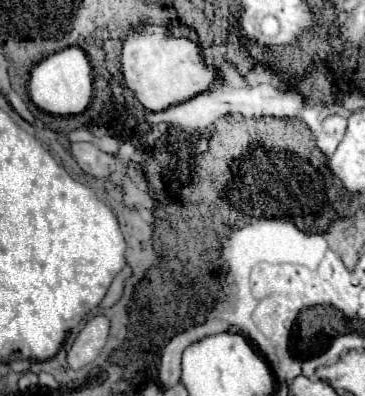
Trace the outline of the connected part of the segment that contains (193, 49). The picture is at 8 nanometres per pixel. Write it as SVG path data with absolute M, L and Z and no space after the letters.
M143 26L133 30L125 38L121 64L125 82L137 92L137 100L151 112L189 100L191 96L205 92L215 82L215 70L203 64L199 44L189 38L173 38L163 26Z

